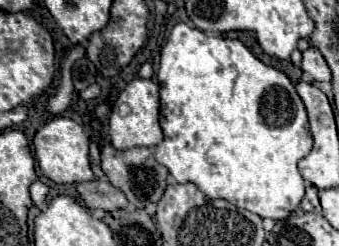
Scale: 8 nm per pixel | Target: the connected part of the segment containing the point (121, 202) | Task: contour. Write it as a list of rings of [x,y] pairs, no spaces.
[[[95,179],[95,181],[87,181],[87,183],[79,183],[77,191],[79,191],[79,197],[83,199],[83,203],[87,203],[87,207],[91,211],[95,211],[95,209],[115,211],[115,209],[125,209],[129,205],[123,191],[113,187],[109,181]]]

